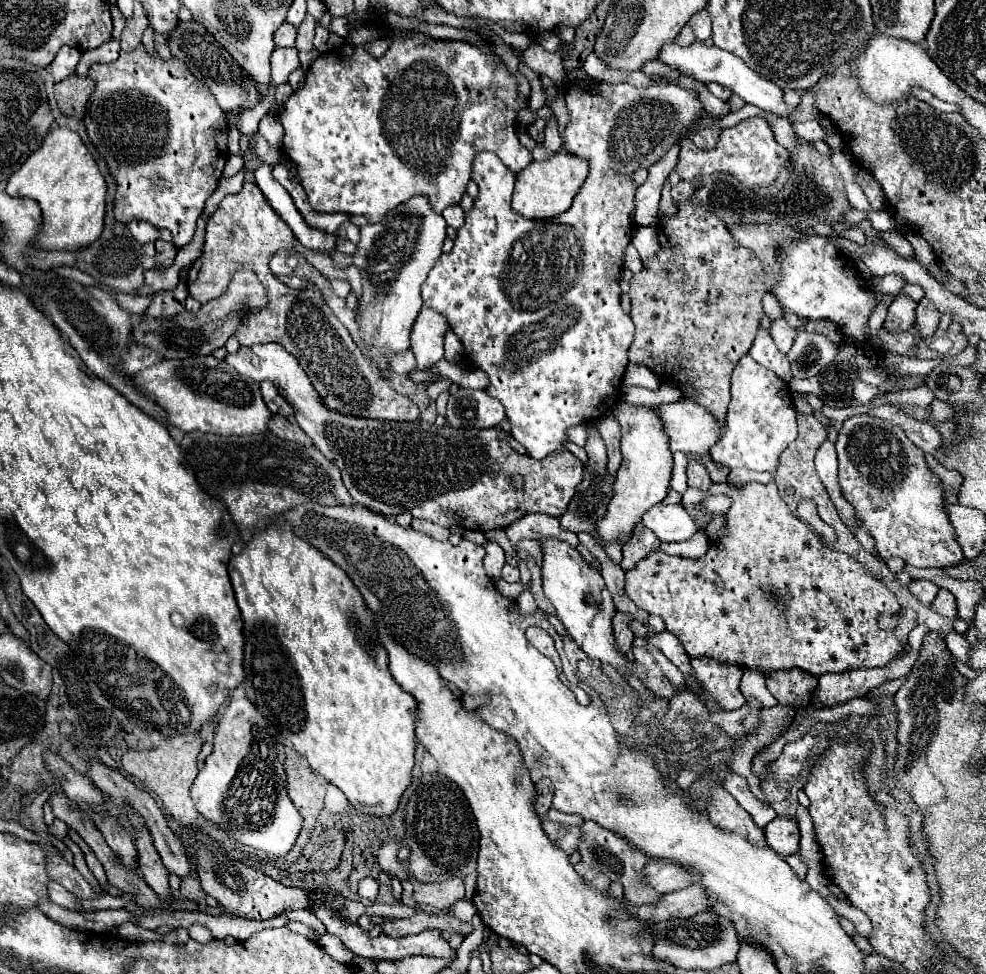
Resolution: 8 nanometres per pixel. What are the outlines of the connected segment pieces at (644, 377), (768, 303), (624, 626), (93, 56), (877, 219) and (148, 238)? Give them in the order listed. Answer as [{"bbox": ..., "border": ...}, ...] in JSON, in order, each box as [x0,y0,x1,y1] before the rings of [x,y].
[{"bbox":[622,364,660,394],"border":[[[628,364],[628,370],[622,380],[622,394],[626,394],[626,388],[630,386],[646,386],[646,388],[658,388],[660,386],[660,376],[652,372],[650,368],[642,364]]]},{"bbox":[762,292,782,320],"border":[[[770,292],[764,294],[764,298],[762,298],[762,306],[764,306],[764,312],[770,316],[770,320],[776,320],[776,318],[782,316],[782,308],[778,306],[778,300],[776,300]]]},{"bbox":[614,612,634,654],"border":[[[616,612],[614,616],[614,636],[618,642],[618,648],[626,654],[632,648],[634,634],[630,630],[630,622],[634,622],[634,616],[628,612]]]},{"bbox":[76,38,120,76],"border":[[[114,38],[107,43],[102,44],[98,48],[92,50],[86,50],[76,66],[76,76],[86,76],[86,70],[92,62],[98,62],[98,60],[106,60],[106,62],[112,62],[118,58],[118,52],[120,52],[119,42],[116,42]]]},{"bbox":[870,210,896,232],"border":[[[880,210],[880,212],[870,212],[870,222],[872,222],[872,226],[876,228],[876,230],[880,230],[880,232],[896,232],[896,222],[894,222],[894,218],[892,218],[892,214],[888,212],[888,210]]]},{"bbox":[128,222,158,244],"border":[[[130,222],[130,224],[128,224],[128,230],[130,230],[130,234],[132,234],[140,244],[156,242],[156,240],[158,240],[158,230],[156,230],[152,224],[146,224],[146,222]]]}]

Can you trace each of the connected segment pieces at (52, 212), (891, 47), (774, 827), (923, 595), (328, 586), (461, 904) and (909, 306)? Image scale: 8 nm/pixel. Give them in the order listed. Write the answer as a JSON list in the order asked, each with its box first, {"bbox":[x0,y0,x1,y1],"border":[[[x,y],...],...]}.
[{"bbox":[6,128,106,250],"border":[[[54,128],[36,152],[14,172],[6,186],[8,196],[28,196],[42,208],[42,226],[34,240],[40,250],[80,250],[102,234],[106,210],[106,182],[80,136],[68,128]]]},{"bbox":[852,34,968,106],"border":[[[876,34],[872,38],[872,42],[868,44],[866,52],[858,60],[854,60],[852,66],[854,66],[854,74],[858,74],[862,90],[866,94],[870,94],[872,100],[878,100],[882,104],[896,100],[898,96],[912,94],[914,86],[926,88],[936,98],[942,98],[942,100],[958,104],[958,106],[962,106],[962,102],[968,100],[968,96],[948,76],[944,76],[944,72],[934,64],[934,60],[928,56],[928,52],[922,44],[898,40],[898,38],[892,38],[886,34]]]},{"bbox":[766,816,800,856],"border":[[[778,816],[774,818],[766,828],[766,840],[768,840],[768,846],[782,854],[782,856],[788,856],[788,854],[796,854],[798,852],[798,842],[800,842],[800,830],[798,830],[798,822],[796,818],[790,818],[790,816]]]},{"bbox":[908,580,940,604],"border":[[[912,580],[908,590],[922,602],[922,604],[932,604],[940,586],[936,586],[934,582],[928,582],[928,580]]]},{"bbox":[228,522,418,818],"border":[[[284,522],[258,530],[242,556],[232,556],[228,572],[244,618],[246,696],[294,744],[316,774],[348,796],[356,810],[378,818],[390,816],[412,782],[418,702],[392,678],[386,650],[362,594],[342,568],[326,560],[312,544],[294,536]]]},{"bbox":[451,899,476,922],"border":[[[467,899],[458,900],[452,905],[451,909],[456,918],[459,918],[460,921],[466,922],[471,922],[476,913],[472,900]]]},{"bbox":[884,294,918,332],"border":[[[898,294],[892,302],[892,306],[888,308],[884,328],[892,330],[892,332],[894,330],[902,332],[902,330],[910,328],[916,322],[916,306],[918,306],[918,302],[914,302],[912,298],[908,298],[904,294]]]}]

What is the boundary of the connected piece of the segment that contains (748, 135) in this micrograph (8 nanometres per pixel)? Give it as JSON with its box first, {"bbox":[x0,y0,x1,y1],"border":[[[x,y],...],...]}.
{"bbox":[674,118,788,190],"border":[[[748,118],[742,120],[738,126],[720,130],[718,142],[712,150],[702,150],[690,138],[684,138],[680,158],[674,170],[678,172],[680,180],[696,180],[700,176],[710,176],[714,172],[728,172],[748,188],[780,190],[788,180],[788,160],[788,150],[774,140],[768,122],[764,118]]]}

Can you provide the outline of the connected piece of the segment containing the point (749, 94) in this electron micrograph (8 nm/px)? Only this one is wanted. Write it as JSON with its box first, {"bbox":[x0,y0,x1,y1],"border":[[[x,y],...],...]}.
{"bbox":[660,42,798,118],"border":[[[670,42],[670,44],[664,44],[664,48],[660,52],[660,62],[664,62],[664,64],[680,70],[682,74],[692,76],[692,78],[696,78],[696,80],[700,80],[704,84],[706,82],[720,82],[722,86],[730,88],[734,94],[744,98],[748,104],[760,106],[760,108],[764,108],[768,112],[774,112],[774,114],[778,114],[782,118],[790,118],[798,110],[796,106],[788,106],[784,102],[784,92],[772,80],[766,80],[766,78],[758,76],[752,68],[748,68],[742,62],[742,58],[738,58],[732,52],[726,52],[726,50],[718,48],[718,46],[706,46],[702,42],[694,42],[688,48],[682,48],[676,42]]]}

